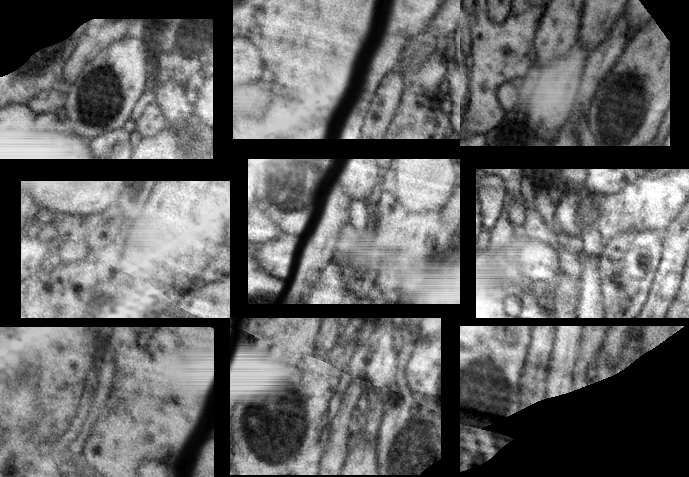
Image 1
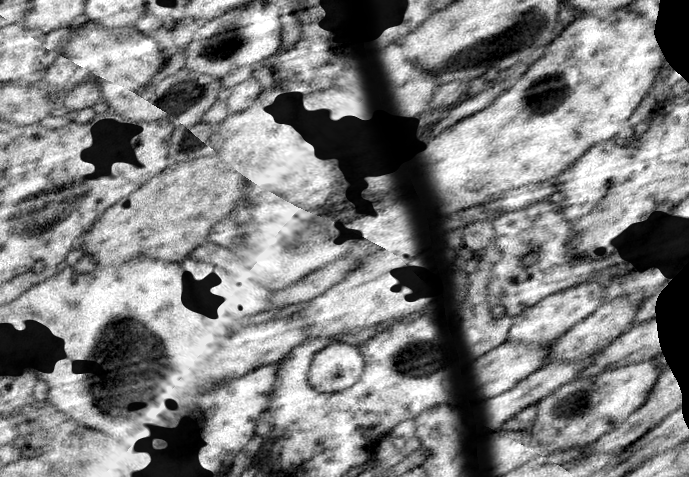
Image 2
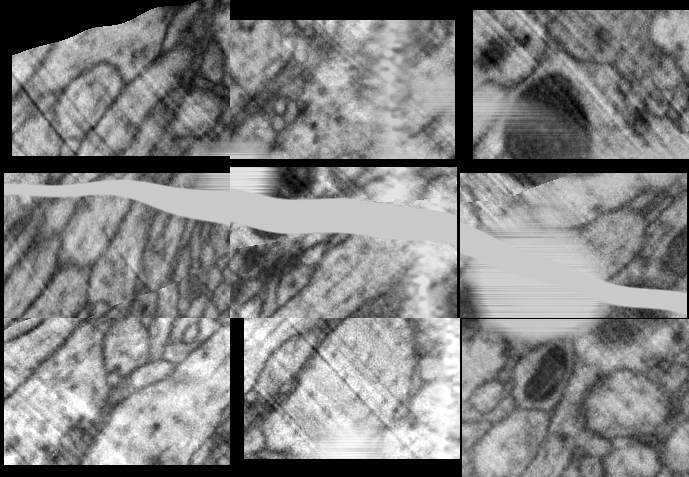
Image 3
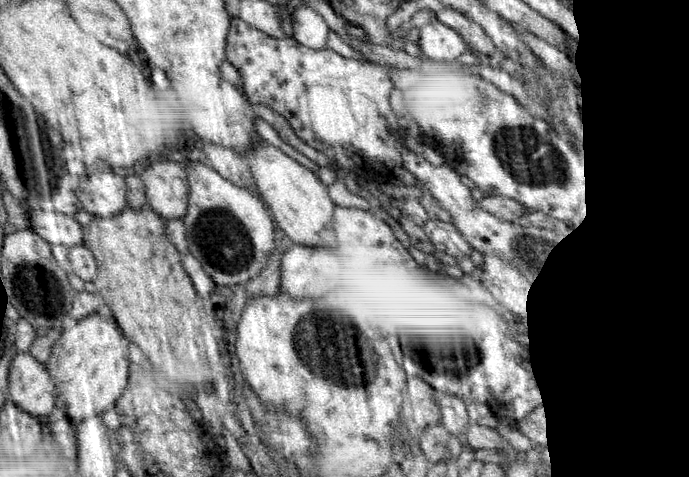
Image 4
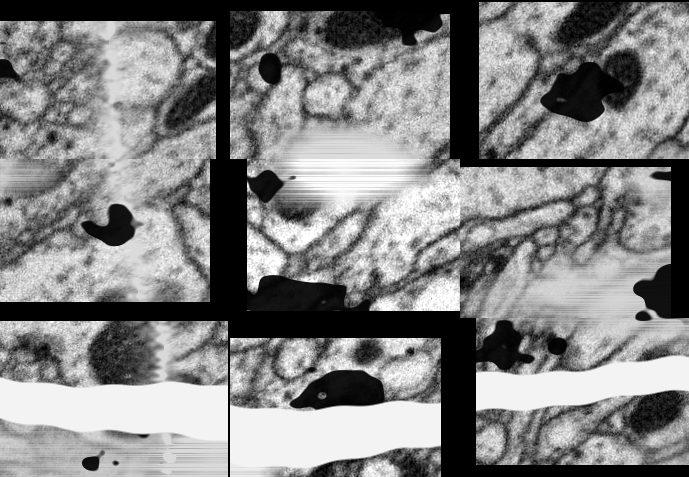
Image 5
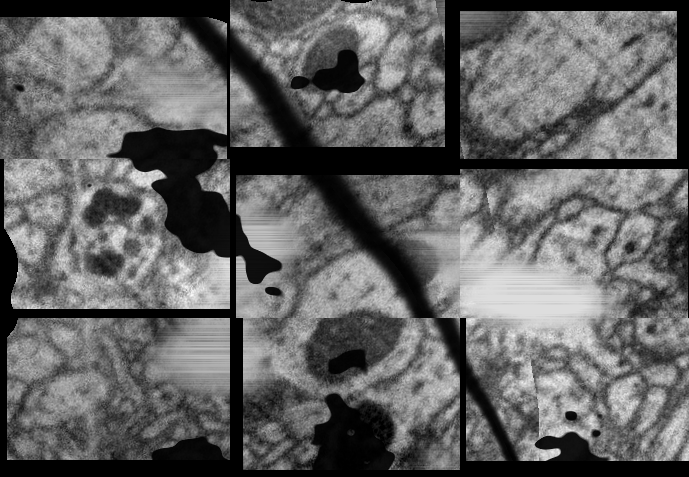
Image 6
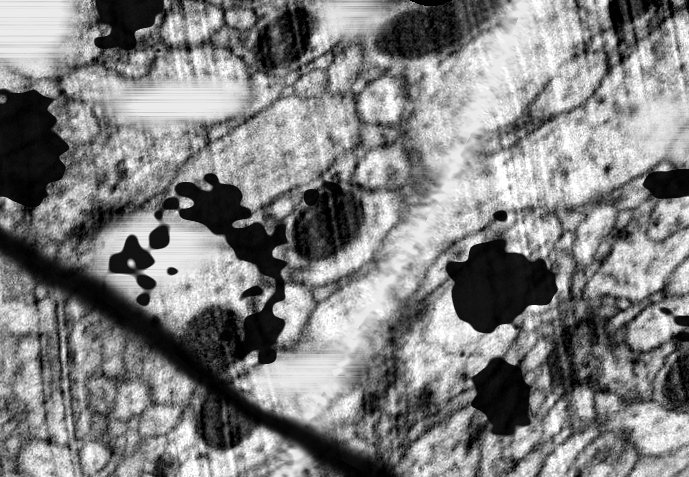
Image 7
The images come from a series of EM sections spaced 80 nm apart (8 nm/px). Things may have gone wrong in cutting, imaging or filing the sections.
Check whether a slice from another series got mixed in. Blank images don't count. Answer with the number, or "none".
none

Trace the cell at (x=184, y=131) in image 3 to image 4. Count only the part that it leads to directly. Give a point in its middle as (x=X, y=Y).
(x=439, y=42)

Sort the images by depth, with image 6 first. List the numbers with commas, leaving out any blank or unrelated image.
6, 4, 7, 1, 5, 2, 3

